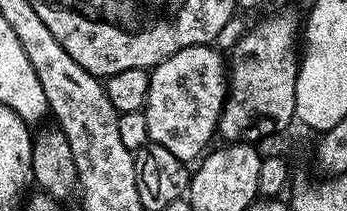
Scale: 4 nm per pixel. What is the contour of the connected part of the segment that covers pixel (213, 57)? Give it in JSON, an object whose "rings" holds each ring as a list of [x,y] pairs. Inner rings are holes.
{"rings":[[[212,45],[187,47],[162,61],[150,71],[150,89],[143,113],[151,142],[170,149],[174,157],[191,164],[209,150],[212,135],[217,134],[224,100],[228,97],[229,68],[226,59]]]}

